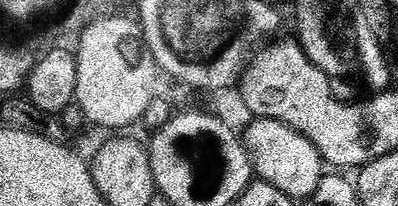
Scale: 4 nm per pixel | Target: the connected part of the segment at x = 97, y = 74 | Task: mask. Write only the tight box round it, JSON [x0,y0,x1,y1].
[74,16,162,131]

